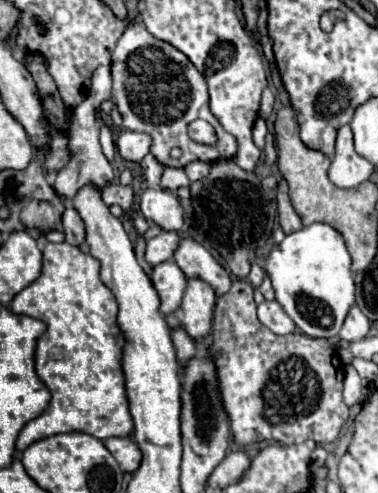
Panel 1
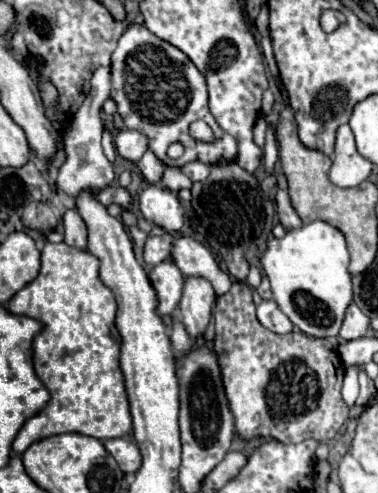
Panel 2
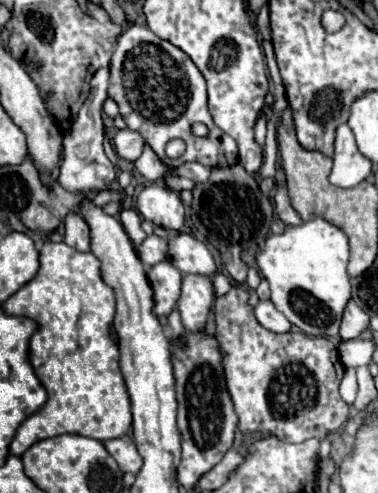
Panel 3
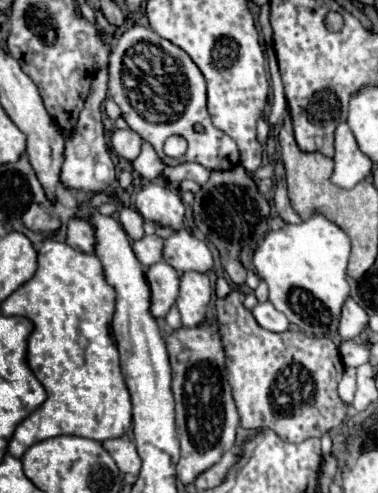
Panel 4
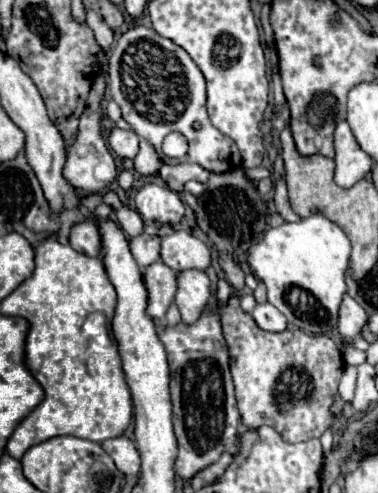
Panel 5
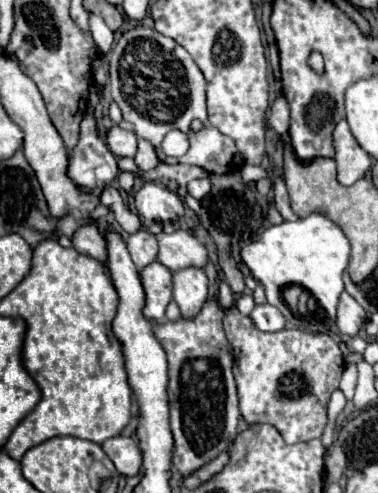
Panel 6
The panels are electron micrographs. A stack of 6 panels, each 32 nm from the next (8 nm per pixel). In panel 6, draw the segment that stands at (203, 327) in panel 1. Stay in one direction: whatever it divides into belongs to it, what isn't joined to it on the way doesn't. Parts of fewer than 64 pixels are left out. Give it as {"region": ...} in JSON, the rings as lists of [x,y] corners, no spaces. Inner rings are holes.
{"region":[[[182,268],[172,272],[172,292],[184,318],[196,316],[208,298],[208,278],[202,268]]]}

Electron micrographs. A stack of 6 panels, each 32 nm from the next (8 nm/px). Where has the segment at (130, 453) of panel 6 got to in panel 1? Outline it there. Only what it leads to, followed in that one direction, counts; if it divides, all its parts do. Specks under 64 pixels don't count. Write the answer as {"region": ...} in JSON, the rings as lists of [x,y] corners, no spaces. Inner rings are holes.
{"region":[[[130,436],[108,438],[104,442],[104,446],[110,450],[110,454],[116,458],[116,462],[120,464],[120,468],[124,472],[136,472],[138,470],[140,462],[142,462],[142,454],[140,454],[138,444]]]}

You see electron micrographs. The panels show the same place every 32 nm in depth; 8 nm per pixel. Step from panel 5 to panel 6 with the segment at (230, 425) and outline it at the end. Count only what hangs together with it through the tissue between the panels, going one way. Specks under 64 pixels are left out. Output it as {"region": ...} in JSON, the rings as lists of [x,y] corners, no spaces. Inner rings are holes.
{"region":[[[208,298],[194,318],[156,324],[154,336],[168,356],[170,432],[174,436],[172,464],[186,476],[228,450],[238,432],[238,392],[232,374],[234,352],[224,334],[224,308],[218,298]]]}

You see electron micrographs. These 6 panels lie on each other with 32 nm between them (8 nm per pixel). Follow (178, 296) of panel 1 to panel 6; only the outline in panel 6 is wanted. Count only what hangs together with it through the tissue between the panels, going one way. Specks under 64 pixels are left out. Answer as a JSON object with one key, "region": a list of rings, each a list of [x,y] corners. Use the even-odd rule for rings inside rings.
{"region":[[[152,262],[140,270],[140,282],[146,294],[142,314],[148,320],[160,322],[164,318],[168,302],[172,300],[172,272],[164,268],[160,262]]]}

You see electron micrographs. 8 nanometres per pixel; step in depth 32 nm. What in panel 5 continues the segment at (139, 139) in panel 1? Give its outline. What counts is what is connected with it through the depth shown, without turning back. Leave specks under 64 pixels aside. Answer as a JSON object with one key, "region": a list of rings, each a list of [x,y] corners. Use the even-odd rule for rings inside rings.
{"region":[[[112,128],[108,136],[108,146],[120,158],[134,158],[138,154],[138,136],[132,130]]]}

